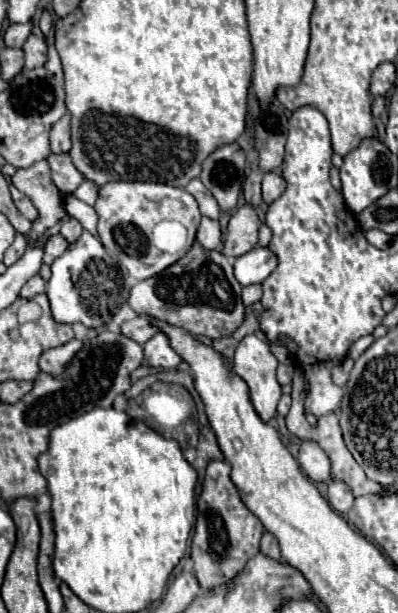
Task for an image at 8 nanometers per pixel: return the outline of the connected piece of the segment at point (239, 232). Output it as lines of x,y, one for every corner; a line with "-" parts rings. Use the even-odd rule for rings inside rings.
244,204
242,208
238,208
228,222
222,254
228,258
242,256
242,254
250,252
252,248
256,248
260,224
262,222
258,220
256,210
250,204

